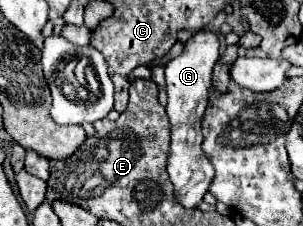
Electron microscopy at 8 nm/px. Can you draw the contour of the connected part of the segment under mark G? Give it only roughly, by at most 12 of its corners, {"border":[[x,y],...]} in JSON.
{"border":[[196,31],[166,65],[168,175],[186,209],[214,169],[204,109],[220,39]]}

